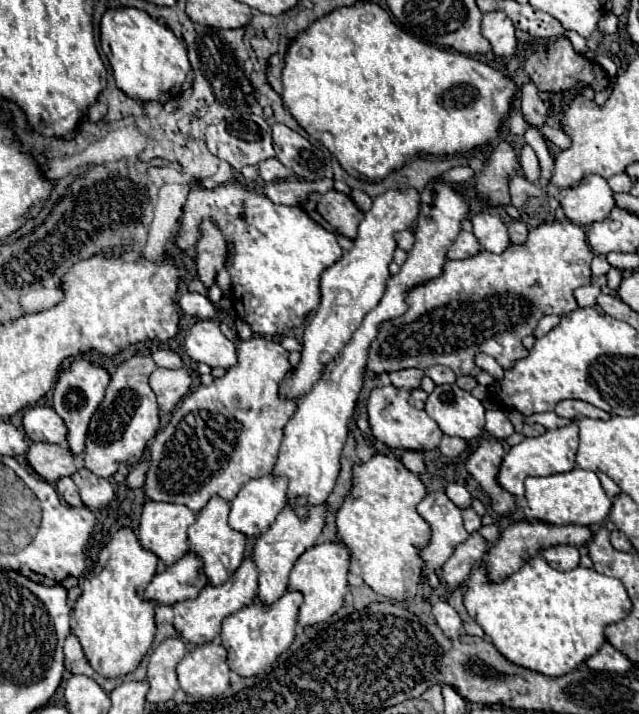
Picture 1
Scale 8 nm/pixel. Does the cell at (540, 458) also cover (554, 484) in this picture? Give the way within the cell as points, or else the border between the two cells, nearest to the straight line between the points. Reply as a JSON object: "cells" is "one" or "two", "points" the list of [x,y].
{"cells":"two","points":[[524,501],[524,482],[527,477],[544,477],[549,475],[556,475],[559,473],[567,473],[567,471],[572,471],[576,466]]}

